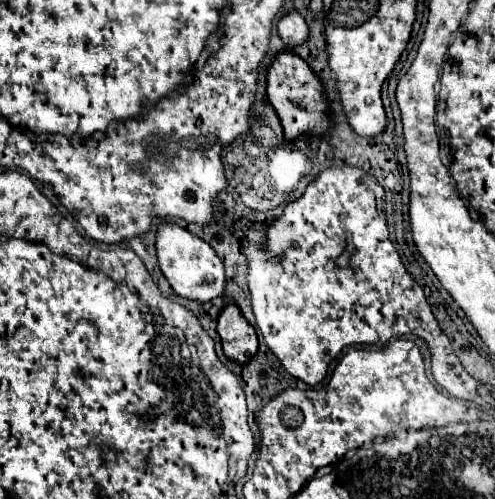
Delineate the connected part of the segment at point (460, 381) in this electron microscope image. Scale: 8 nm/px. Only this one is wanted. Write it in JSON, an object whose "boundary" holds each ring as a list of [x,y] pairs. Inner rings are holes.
{"boundary":[[[330,167],[330,169],[322,171],[318,175],[318,179],[312,185],[308,185],[304,195],[300,199],[292,201],[286,207],[284,215],[280,219],[276,219],[276,223],[270,225],[268,245],[278,247],[278,251],[274,253],[272,259],[268,259],[268,255],[264,257],[264,253],[268,253],[268,249],[262,251],[254,245],[244,243],[244,253],[248,257],[248,287],[252,293],[252,309],[256,315],[256,327],[260,329],[266,345],[280,359],[284,369],[292,377],[302,379],[308,385],[316,385],[326,377],[326,365],[330,365],[330,361],[346,345],[354,345],[354,343],[386,345],[392,337],[416,331],[416,335],[428,343],[430,353],[432,353],[432,376],[427,375],[427,377],[434,387],[439,391],[446,389],[450,395],[454,395],[458,399],[474,397],[474,393],[470,393],[472,389],[476,389],[472,383],[472,377],[468,377],[466,369],[454,355],[452,343],[438,327],[438,321],[432,315],[432,307],[430,307],[422,287],[404,269],[400,255],[388,237],[386,219],[378,213],[380,207],[378,205],[381,205],[384,197],[383,187],[373,176],[364,172],[361,179],[360,181],[360,169],[354,169],[354,167],[342,167],[342,169]],[[338,215],[344,215],[342,235],[338,233]],[[364,229],[372,229],[372,233],[378,233],[378,239],[372,237],[374,239],[372,241],[370,237],[364,237],[364,233],[362,233]],[[352,231],[362,233],[362,237],[358,237],[360,253],[358,253],[356,261],[352,257],[350,267],[342,267],[338,263],[338,259],[342,253],[346,253],[348,241],[352,241],[352,235],[350,235]]]}

